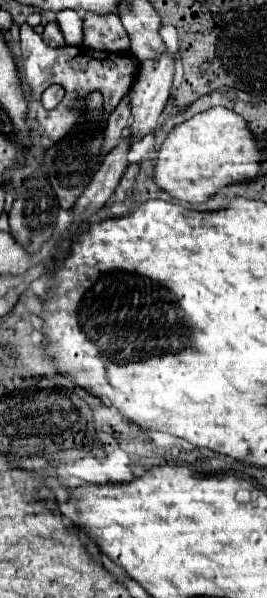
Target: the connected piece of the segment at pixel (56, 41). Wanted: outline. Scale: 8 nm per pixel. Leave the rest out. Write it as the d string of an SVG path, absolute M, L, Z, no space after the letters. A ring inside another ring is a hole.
M56 22L46 24L46 28L44 28L44 32L42 32L42 40L44 40L50 48L62 48L62 46L66 46L64 36L62 36L62 32L60 32L60 28L58 28Z

